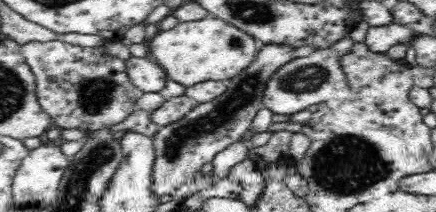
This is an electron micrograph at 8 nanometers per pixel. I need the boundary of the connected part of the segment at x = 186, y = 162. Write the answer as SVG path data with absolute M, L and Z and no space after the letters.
M289 47L263 48L253 64L243 70L237 78L231 80L227 90L221 96L204 103L198 103L185 116L175 122L163 125L152 134L155 148L155 160L152 166L150 191L153 196L167 196L192 182L193 174L203 164L213 161L215 154L235 144L249 128L253 117L264 107L262 96L265 84L271 74L294 56L295 49Z

